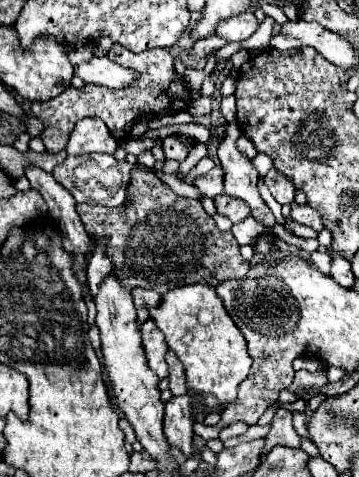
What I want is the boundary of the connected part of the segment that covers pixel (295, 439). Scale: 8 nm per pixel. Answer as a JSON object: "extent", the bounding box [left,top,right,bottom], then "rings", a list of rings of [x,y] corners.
{"extent":[262,409,300,457],"rings":[[[278,409],[272,423],[270,423],[270,431],[264,437],[264,449],[262,449],[262,457],[276,445],[286,445],[286,447],[300,447],[300,437],[292,427],[292,415],[286,409]]]}

